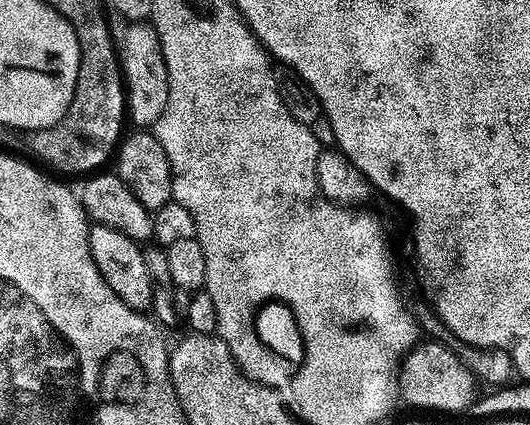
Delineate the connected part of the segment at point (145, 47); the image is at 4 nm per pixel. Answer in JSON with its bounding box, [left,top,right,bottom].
[118,22,166,129]

